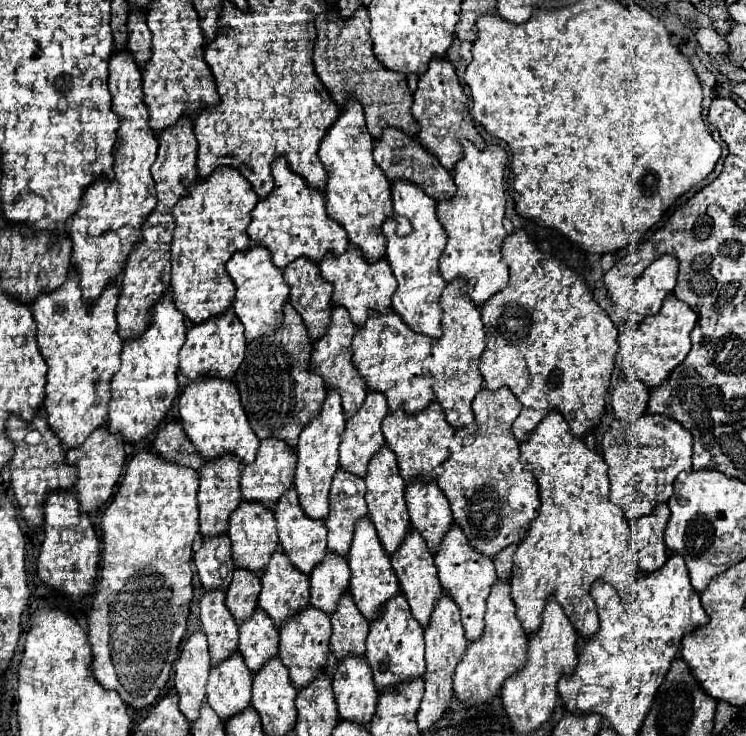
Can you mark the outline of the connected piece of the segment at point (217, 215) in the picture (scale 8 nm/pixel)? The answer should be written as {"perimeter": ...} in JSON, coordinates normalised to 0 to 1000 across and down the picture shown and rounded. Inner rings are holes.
{"perimeter":[[[296,228],[277,245],[264,245],[253,255],[253,266],[243,269],[243,274],[232,283],[235,293],[235,313],[232,313],[232,329],[229,329],[229,397],[232,410],[237,421],[253,432],[256,438],[275,438],[275,432],[286,432],[286,427],[299,427],[312,413],[315,389],[302,370],[302,356],[318,342],[328,340],[328,334],[336,334],[336,326],[331,321],[331,307],[336,296],[339,280],[345,280],[347,269],[328,247],[328,242],[315,228]]]}

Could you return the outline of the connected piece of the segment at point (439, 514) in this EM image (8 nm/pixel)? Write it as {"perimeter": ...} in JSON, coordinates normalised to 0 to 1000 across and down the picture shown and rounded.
{"perimeter":[[[554,652],[546,658],[543,679],[548,690],[551,715],[567,726],[567,734],[578,753],[586,753],[586,742],[591,731],[607,715],[607,701],[597,671],[588,666],[583,655],[562,655]]]}

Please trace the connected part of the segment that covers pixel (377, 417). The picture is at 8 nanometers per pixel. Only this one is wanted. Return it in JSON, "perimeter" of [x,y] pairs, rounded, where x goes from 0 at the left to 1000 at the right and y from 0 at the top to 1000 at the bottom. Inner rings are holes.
{"perimeter":[[[492,533],[487,552],[465,573],[454,606],[454,633],[476,647],[489,649],[495,625],[516,606],[511,573],[519,565],[519,546],[508,533]]]}

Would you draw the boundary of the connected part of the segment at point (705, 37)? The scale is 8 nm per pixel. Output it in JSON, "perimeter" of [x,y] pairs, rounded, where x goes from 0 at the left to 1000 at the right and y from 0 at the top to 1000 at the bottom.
{"perimeter":[[[940,38],[940,41],[934,41],[932,52],[934,52],[940,68],[953,73],[953,76],[956,73],[969,73],[969,71],[977,68],[977,60],[972,57],[972,52],[964,49],[956,38]]]}

